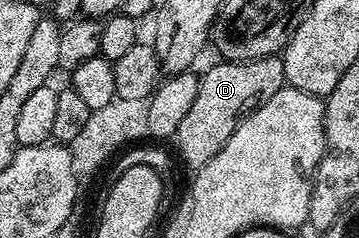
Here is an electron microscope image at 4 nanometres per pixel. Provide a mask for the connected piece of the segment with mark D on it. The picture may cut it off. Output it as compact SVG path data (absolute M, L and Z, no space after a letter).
M280 56L249 62L221 60L214 64L214 68L210 68L210 72L201 74L198 96L182 124L178 124L174 139L176 150L181 160L189 166L189 171L195 172L210 164L210 160L222 152L226 140L234 136L240 123L259 106L266 104L266 100L270 100L270 96L274 96L274 92L281 90L284 85L284 60Z

